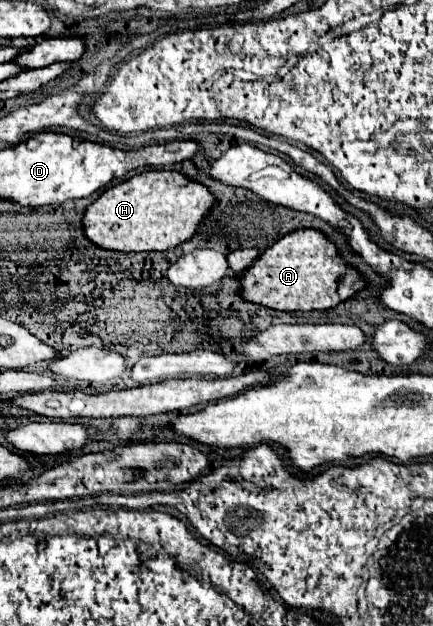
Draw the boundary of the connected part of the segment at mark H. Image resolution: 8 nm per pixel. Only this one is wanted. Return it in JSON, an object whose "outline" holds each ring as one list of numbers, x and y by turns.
{"outline":[[144,171,132,179,106,189,96,203,88,205,84,213,86,237,104,249,116,251,166,251,178,247,196,235,196,229,210,215,216,203,216,195,202,183,188,179,180,171]]}

